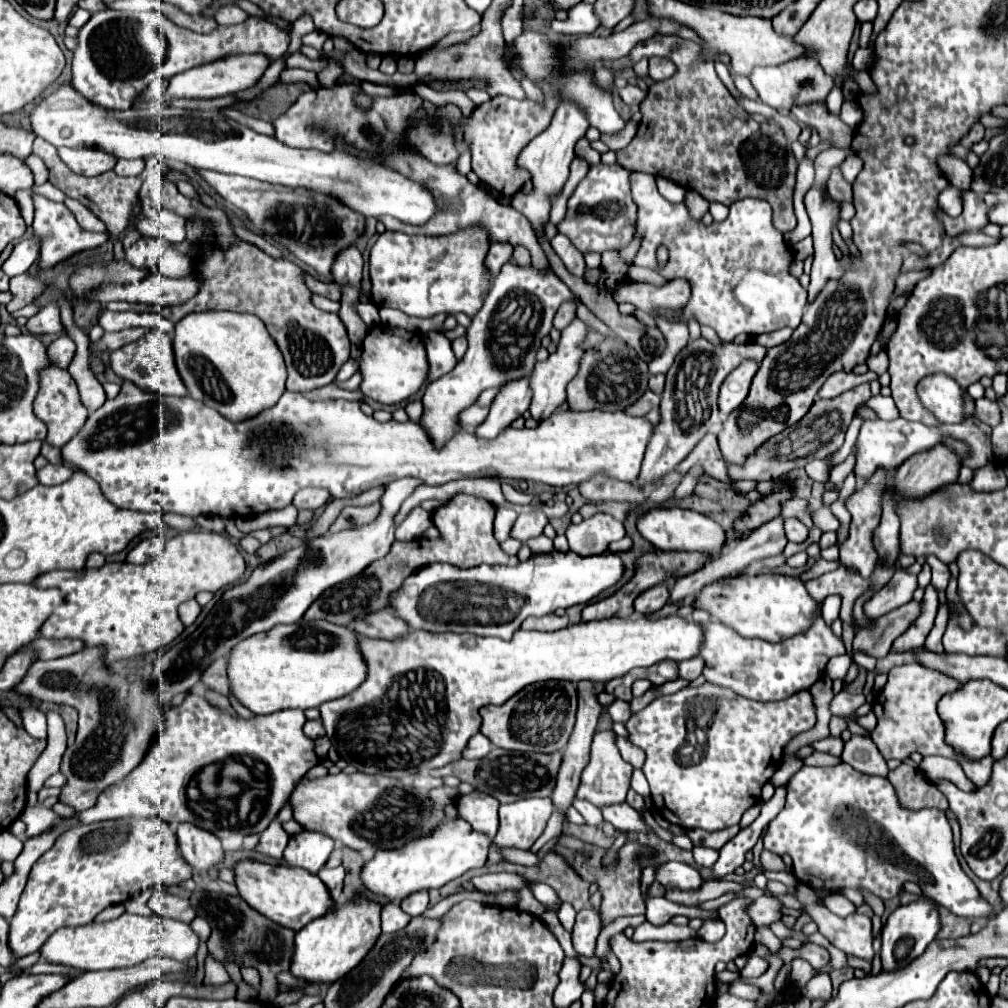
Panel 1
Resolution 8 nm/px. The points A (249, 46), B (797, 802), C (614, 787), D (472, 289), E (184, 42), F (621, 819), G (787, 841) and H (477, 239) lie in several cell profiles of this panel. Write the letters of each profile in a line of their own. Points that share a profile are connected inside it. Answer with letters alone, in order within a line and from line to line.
A E
B G
C
D H
F

